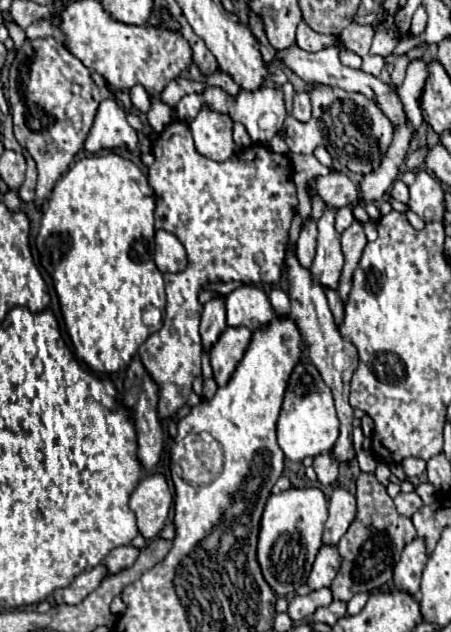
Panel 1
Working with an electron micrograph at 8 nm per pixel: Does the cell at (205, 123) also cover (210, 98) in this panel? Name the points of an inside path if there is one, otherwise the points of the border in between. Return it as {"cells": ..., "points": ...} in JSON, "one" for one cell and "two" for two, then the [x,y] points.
{"cells":"two","points":[[189,125],[195,120],[201,109],[210,109],[214,112],[228,114],[232,118],[233,123]]}

